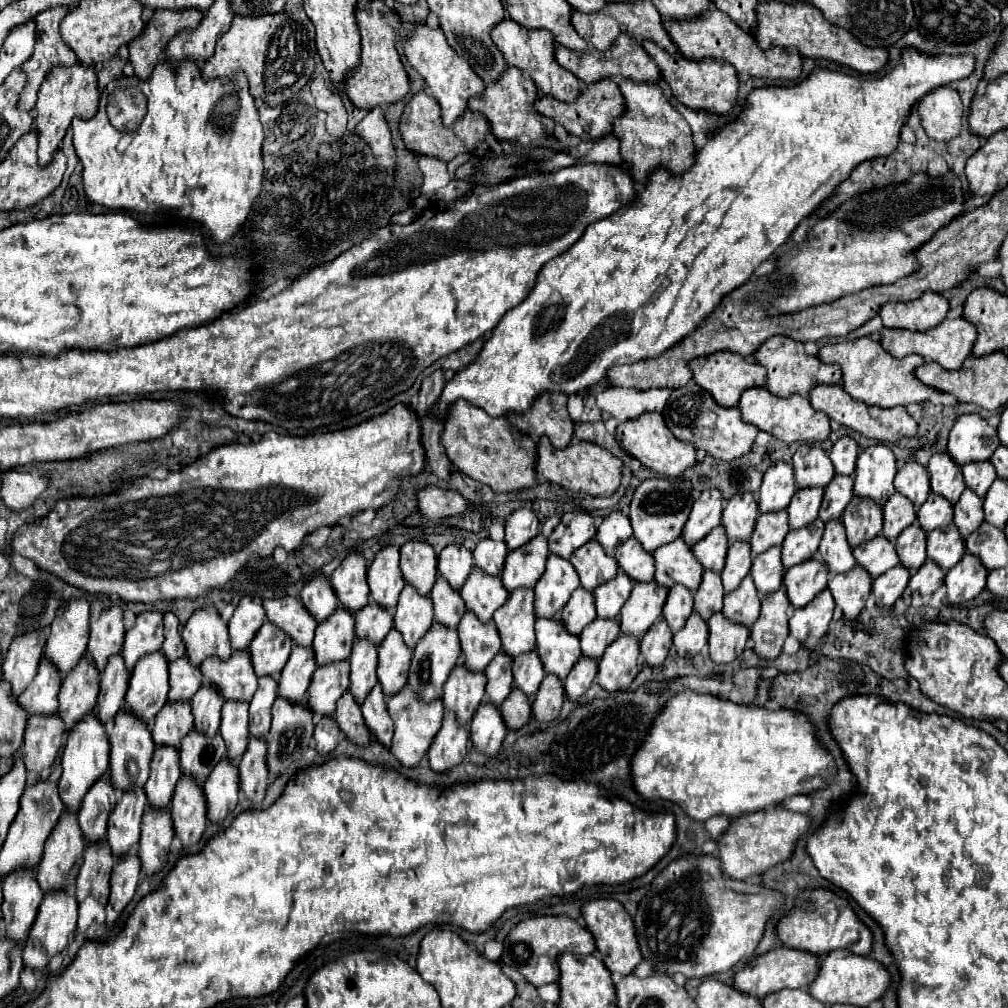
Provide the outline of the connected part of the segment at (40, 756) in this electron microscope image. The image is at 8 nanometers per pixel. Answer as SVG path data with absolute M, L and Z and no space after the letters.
M51 714L51 718L29 718L23 740L23 758L27 772L41 774L51 768L63 736L63 722L59 722L59 714Z

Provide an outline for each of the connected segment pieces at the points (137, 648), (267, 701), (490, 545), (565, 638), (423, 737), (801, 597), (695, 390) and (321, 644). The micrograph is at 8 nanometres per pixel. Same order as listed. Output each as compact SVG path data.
M143 612L137 614L133 628L125 632L123 658L129 670L133 670L135 662L149 654L161 650L163 644L163 612Z
M259 678L259 688L249 706L249 734L263 736L271 726L271 706L277 698L277 680Z
M485 538L473 550L475 566L491 576L497 576L503 570L503 562L505 562L507 552L509 550L507 550L505 542L495 542L491 538Z
M537 618L535 634L537 634L535 648L541 656L545 672L565 680L571 666L581 656L579 636L567 632L559 618Z
M405 686L403 692L393 694L387 700L387 706L389 706L389 714L395 722L395 736L393 736L391 752L403 766L413 768L427 754L427 748L431 746L435 734L441 728L443 702L439 698L439 702L427 702L427 706L423 706L423 702L419 702L419 698L415 698L415 694L411 694L411 690L407 690L407 686Z
M819 556L811 558L811 562L801 562L799 566L791 566L791 570L785 572L785 588L787 596L791 600L793 608L807 606L821 590L827 588L829 574L827 566L819 562Z
M689 382L687 386L675 388L665 404L663 418L667 428L673 432L677 440L691 442L695 448L705 450L709 456L717 460L731 462L743 454L747 454L753 446L753 440L757 436L757 428L751 424L745 424L741 420L741 414L737 408L723 408L719 406L711 394L707 394L701 386L695 382Z
M343 606L327 618L327 622L321 622L315 630L313 650L317 664L323 666L327 662L347 660L351 654L351 646L355 642L355 618L349 610L343 610Z

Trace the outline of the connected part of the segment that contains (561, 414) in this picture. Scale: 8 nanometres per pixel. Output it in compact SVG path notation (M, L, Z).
M541 394L539 400L531 404L531 410L523 412L529 428L541 436L545 434L555 448L565 448L573 436L575 424L571 422L565 408L565 394Z

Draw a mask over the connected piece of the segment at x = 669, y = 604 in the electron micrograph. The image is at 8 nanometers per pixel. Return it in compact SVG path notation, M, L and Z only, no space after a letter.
M673 586L663 606L663 618L673 632L681 630L693 612L693 592L685 586Z

